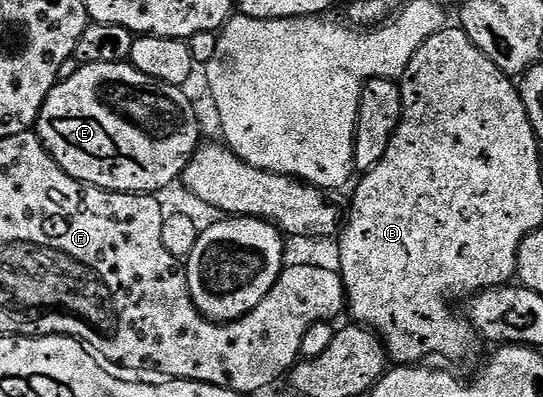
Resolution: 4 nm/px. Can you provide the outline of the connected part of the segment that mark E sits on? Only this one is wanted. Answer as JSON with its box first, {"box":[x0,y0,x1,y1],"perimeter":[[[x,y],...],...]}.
{"box":[35,62,201,193],"perimeter":[[[131,62],[115,63],[114,65],[81,65],[78,73],[69,79],[60,79],[56,86],[46,97],[46,101],[40,110],[40,118],[36,120],[35,132],[44,142],[45,149],[52,154],[52,159],[67,175],[74,177],[80,183],[88,183],[92,187],[101,187],[107,191],[130,191],[133,193],[160,193],[163,187],[168,187],[172,182],[179,180],[188,163],[192,159],[197,147],[201,146],[200,119],[196,116],[196,107],[192,99],[187,95],[184,87],[166,85],[162,81],[154,81],[154,77],[146,77]]]}

